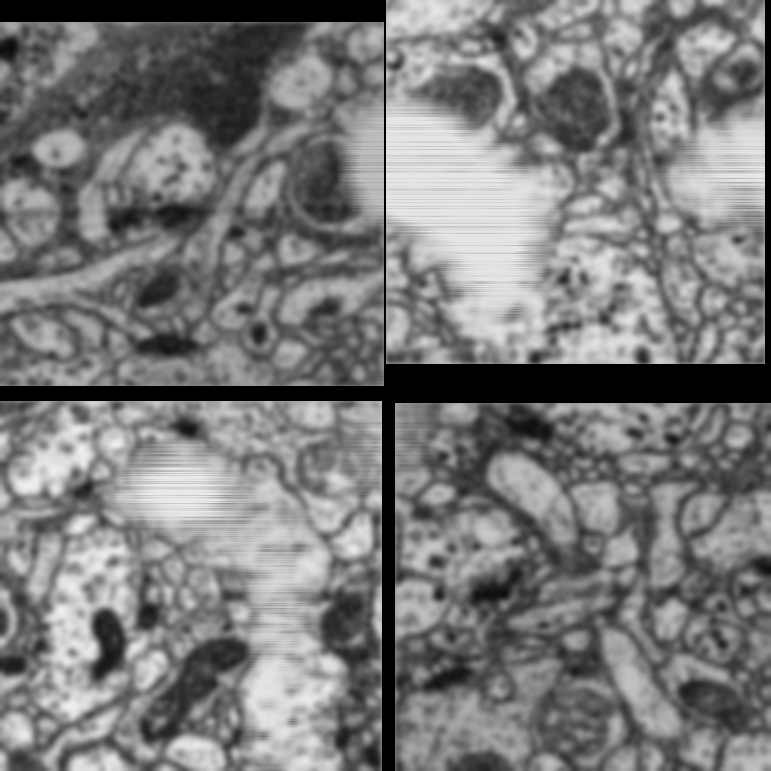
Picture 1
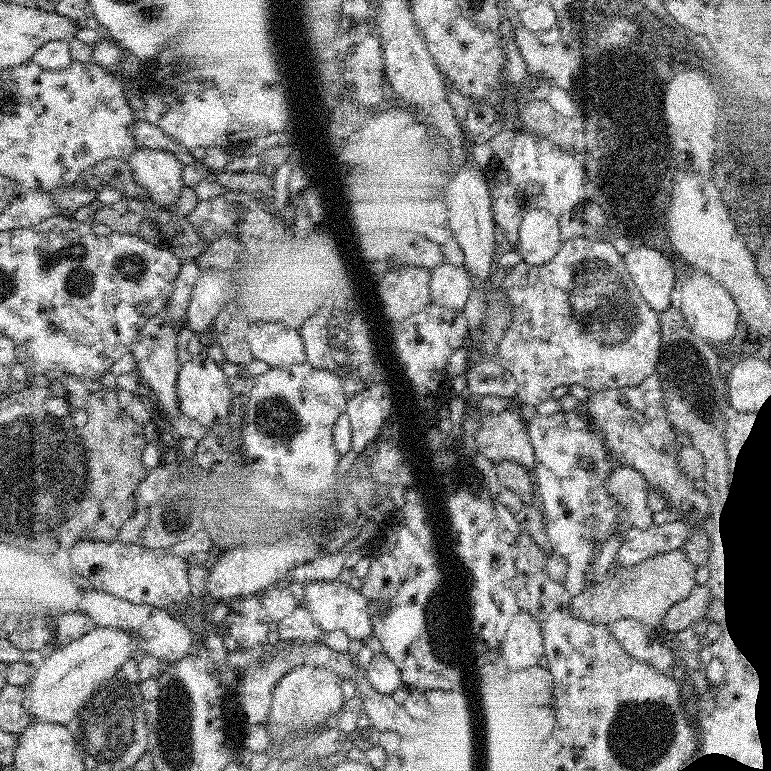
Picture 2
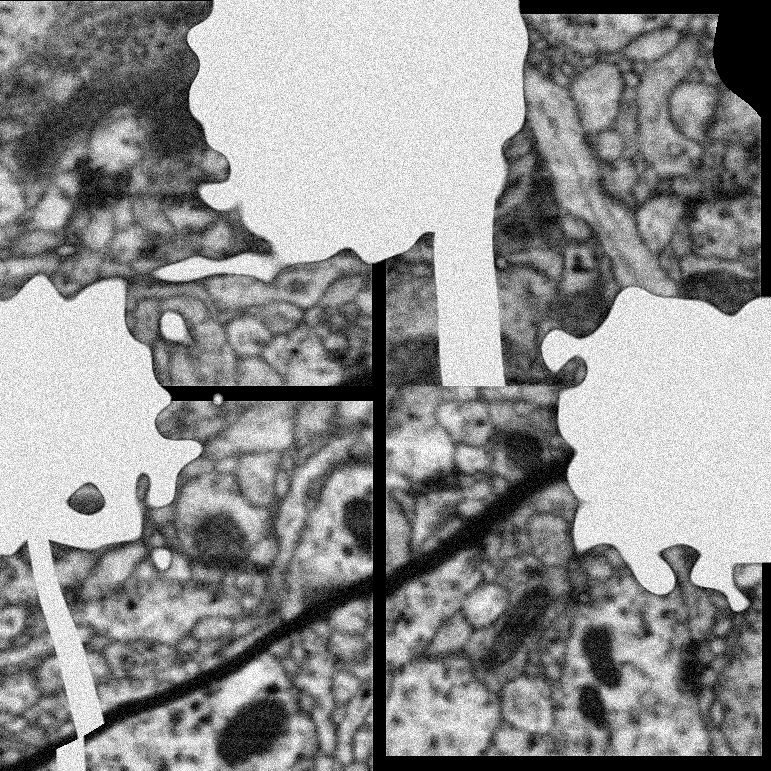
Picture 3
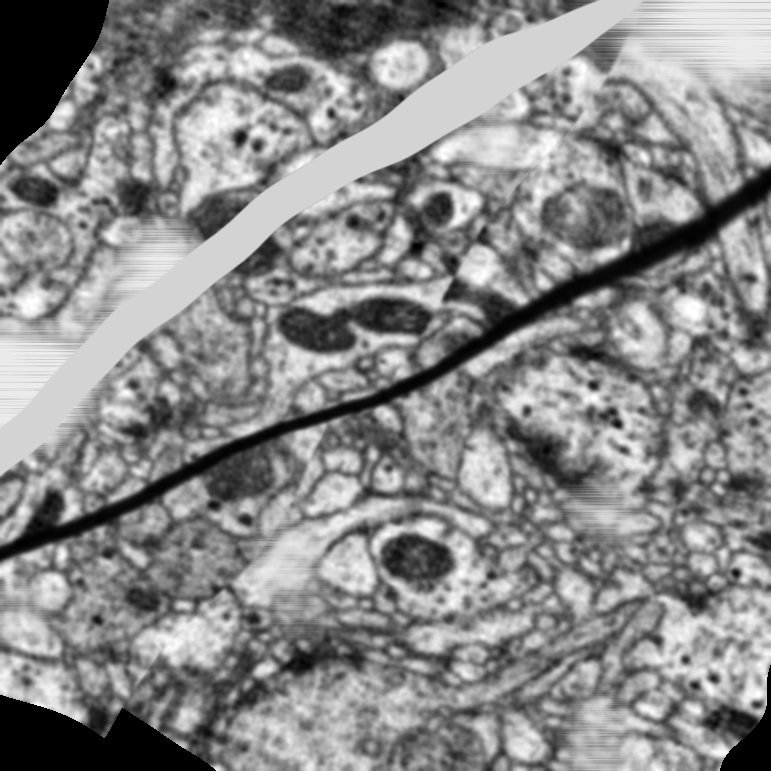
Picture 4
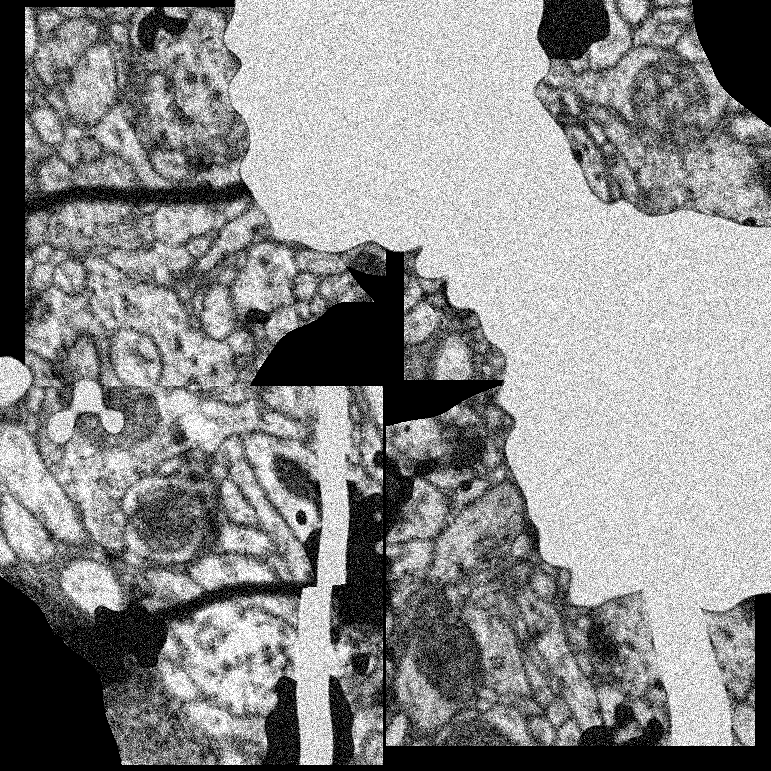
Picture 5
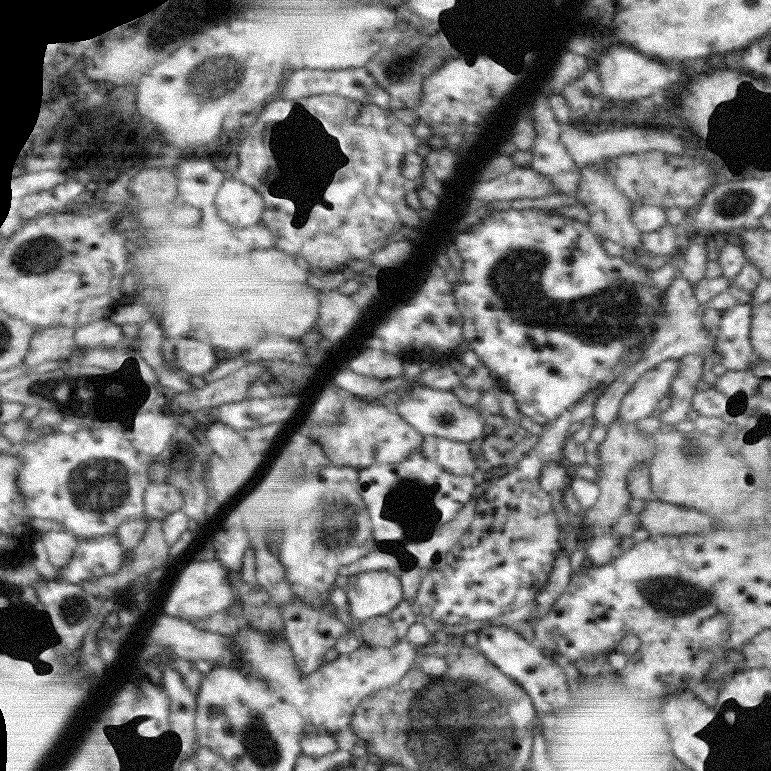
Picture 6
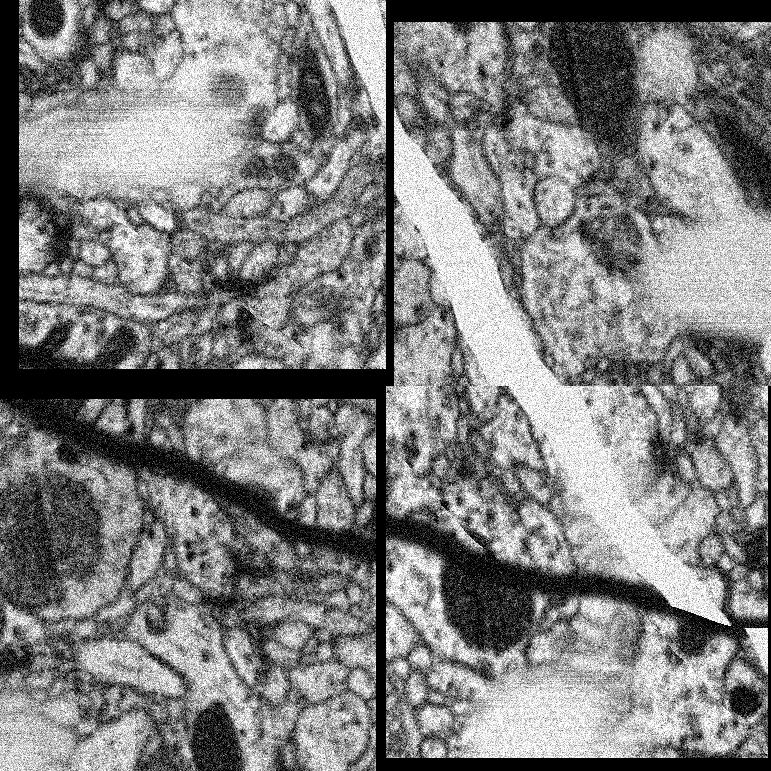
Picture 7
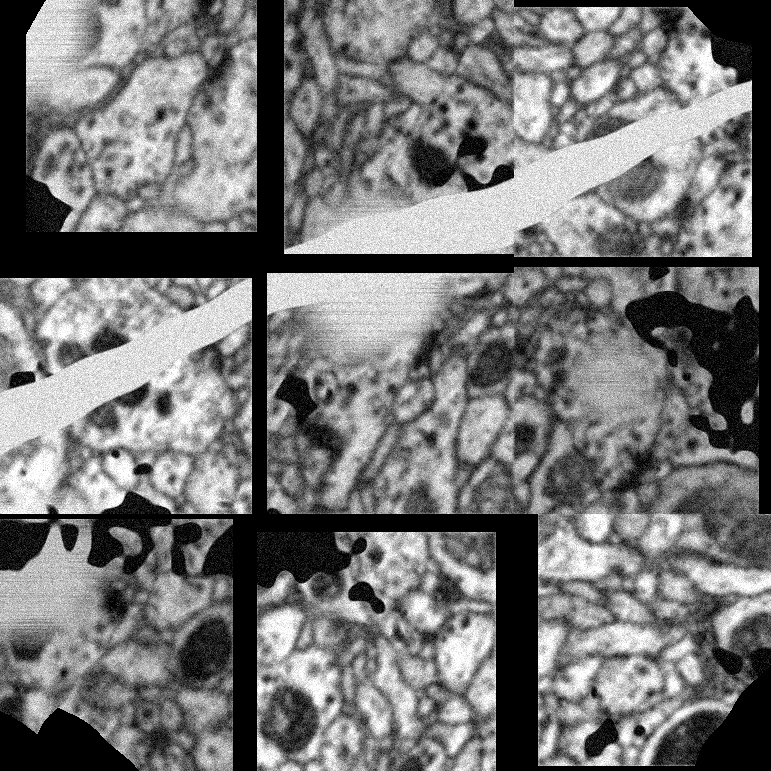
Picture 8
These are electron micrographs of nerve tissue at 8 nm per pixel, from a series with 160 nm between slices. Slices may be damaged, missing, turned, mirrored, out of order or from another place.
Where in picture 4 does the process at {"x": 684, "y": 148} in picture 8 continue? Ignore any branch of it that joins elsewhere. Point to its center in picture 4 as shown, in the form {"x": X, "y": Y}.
{"x": 629, "y": 587}

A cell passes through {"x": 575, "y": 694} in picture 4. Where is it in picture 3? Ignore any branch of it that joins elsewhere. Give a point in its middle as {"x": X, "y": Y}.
{"x": 657, "y": 220}

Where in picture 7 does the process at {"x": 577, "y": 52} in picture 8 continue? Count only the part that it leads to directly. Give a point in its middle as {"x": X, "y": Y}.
{"x": 435, "y": 720}

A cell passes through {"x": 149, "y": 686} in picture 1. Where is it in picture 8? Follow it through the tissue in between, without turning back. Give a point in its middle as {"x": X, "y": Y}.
{"x": 466, "y": 642}

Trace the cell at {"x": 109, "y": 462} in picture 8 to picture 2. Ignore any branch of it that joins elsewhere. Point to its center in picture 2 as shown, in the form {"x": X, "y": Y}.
{"x": 539, "y": 241}

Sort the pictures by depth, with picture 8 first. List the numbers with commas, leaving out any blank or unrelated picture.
8, 6, 7, 2, 3, 1, 5, 4

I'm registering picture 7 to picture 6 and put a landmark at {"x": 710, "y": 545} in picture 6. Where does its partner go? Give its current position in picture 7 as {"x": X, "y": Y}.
{"x": 270, "y": 765}

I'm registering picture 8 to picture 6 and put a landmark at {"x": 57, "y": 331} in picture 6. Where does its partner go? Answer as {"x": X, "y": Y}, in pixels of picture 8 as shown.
{"x": 138, "y": 637}

